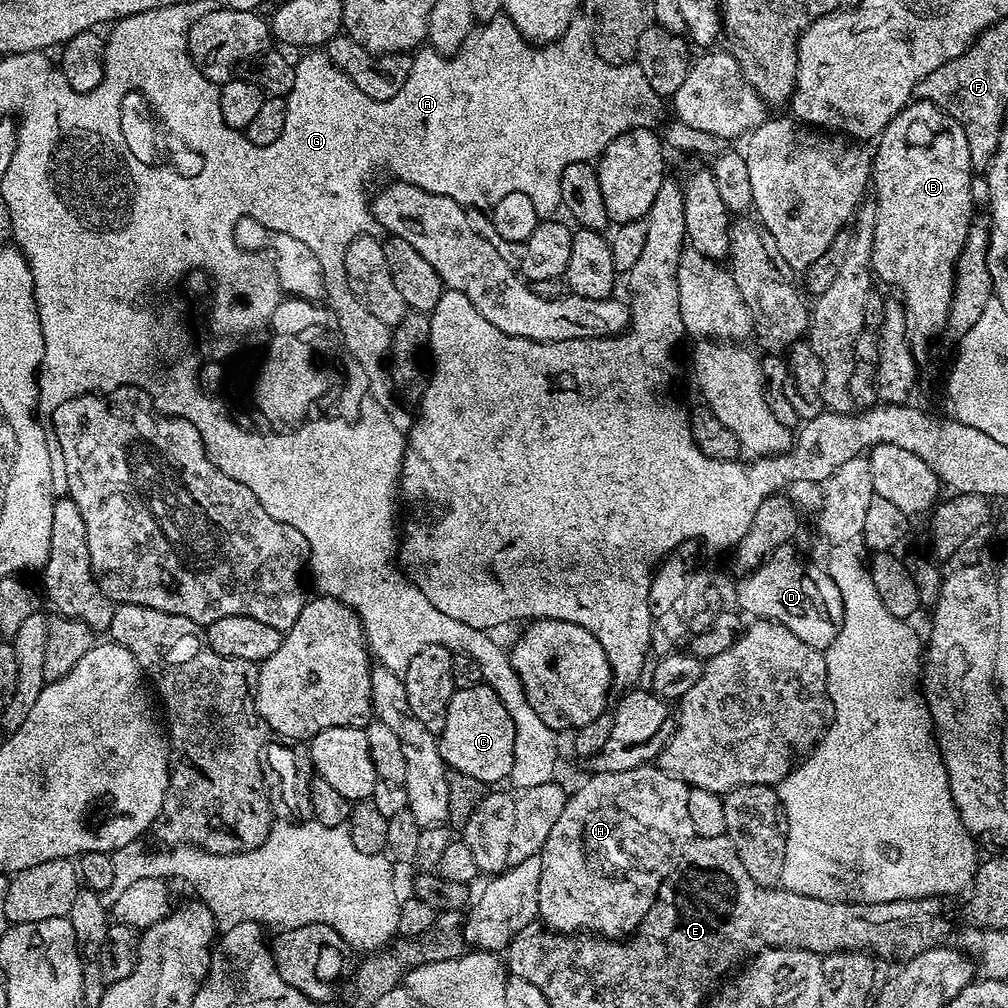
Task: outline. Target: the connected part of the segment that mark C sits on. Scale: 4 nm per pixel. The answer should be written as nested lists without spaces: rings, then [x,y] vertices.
[[[481,682],[478,686],[458,688],[452,693],[450,706],[446,710],[446,726],[438,737],[440,753],[445,765],[453,772],[470,774],[470,778],[478,778],[485,786],[496,786],[499,780],[507,781],[514,766],[514,722],[510,722],[510,714],[506,714],[506,706],[502,706],[502,698],[494,694],[488,685]]]

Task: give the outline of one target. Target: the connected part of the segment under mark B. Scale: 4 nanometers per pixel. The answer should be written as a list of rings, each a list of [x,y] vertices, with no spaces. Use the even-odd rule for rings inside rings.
[[[917,99],[915,102],[907,104],[900,113],[884,127],[884,131],[881,132],[878,137],[878,143],[880,143],[880,145],[877,146],[876,152],[874,148],[874,155],[872,156],[872,174],[870,177],[870,184],[874,192],[876,188],[876,197],[874,197],[874,203],[876,205],[876,225],[874,226],[874,246],[872,247],[872,271],[875,279],[879,281],[879,283],[881,280],[884,284],[893,284],[893,286],[900,291],[898,300],[904,307],[912,352],[917,361],[924,362],[924,359],[928,356],[928,343],[930,343],[940,331],[943,333],[945,329],[947,329],[952,291],[954,290],[954,282],[956,281],[958,254],[966,242],[970,221],[973,219],[971,216],[972,175],[974,175],[974,169],[972,167],[972,159],[970,158],[970,146],[966,142],[966,134],[962,130],[962,126],[949,112],[944,111],[943,108],[939,108],[937,104],[932,104],[930,101],[922,99]]]

